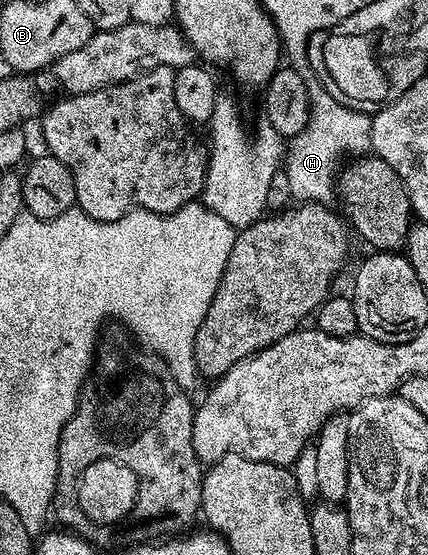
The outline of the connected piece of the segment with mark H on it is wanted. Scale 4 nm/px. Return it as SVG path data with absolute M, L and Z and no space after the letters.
M324 100L312 102L307 127L303 127L303 131L299 131L299 135L295 135L288 142L283 158L283 170L291 183L291 191L294 198L301 203L328 202L328 197L332 198L335 193L335 182L339 176L339 166L342 164L341 157L349 159L354 155L365 155L371 149L369 140L372 116L340 100Z

